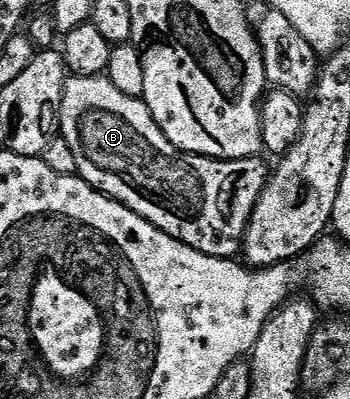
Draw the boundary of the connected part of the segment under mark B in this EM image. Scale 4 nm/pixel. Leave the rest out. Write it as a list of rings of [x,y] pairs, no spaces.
[[[76,74],[68,77],[67,81],[63,83],[63,99],[61,100],[61,108],[59,109],[58,129],[61,131],[61,136],[65,140],[65,144],[69,144],[69,149],[73,152],[73,160],[77,160],[78,177],[85,179],[93,189],[100,190],[102,194],[106,194],[113,201],[120,202],[125,208],[137,212],[137,216],[149,220],[149,224],[153,224],[161,232],[173,236],[173,240],[183,242],[186,246],[193,248],[197,252],[208,254],[214,258],[229,259],[234,259],[240,253],[243,233],[247,230],[247,224],[251,219],[253,208],[265,188],[269,177],[269,166],[266,166],[262,162],[262,157],[238,158],[237,160],[224,162],[221,158],[206,158],[200,154],[190,154],[181,148],[177,148],[165,136],[165,132],[161,132],[161,128],[153,120],[153,116],[142,98],[125,96],[125,92],[119,91],[106,76],[100,76],[98,74],[94,74],[93,76]]]

